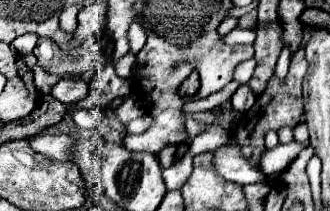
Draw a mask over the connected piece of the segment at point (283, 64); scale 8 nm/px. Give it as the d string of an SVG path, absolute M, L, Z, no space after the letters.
M286 47L286 49L282 49L282 53L280 53L280 57L278 57L278 63L276 63L276 75L278 75L280 79L284 79L286 73L288 73L290 55L292 55L292 51L288 51L288 47Z

